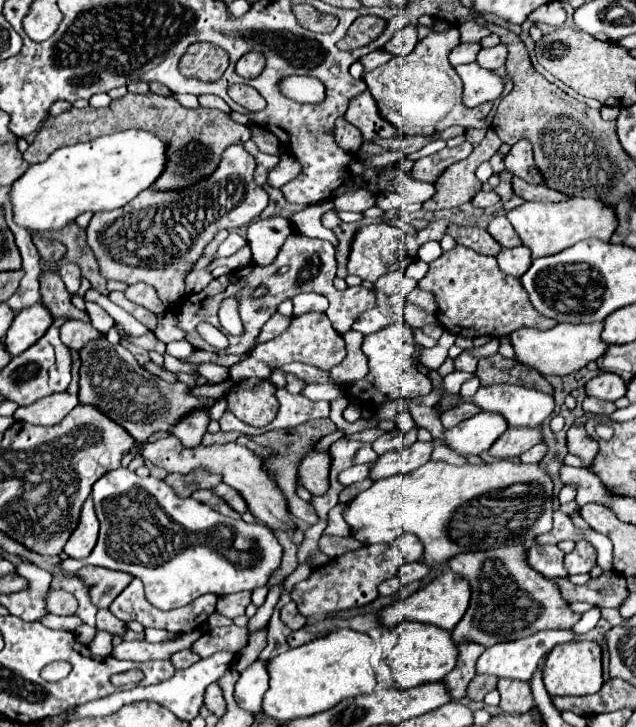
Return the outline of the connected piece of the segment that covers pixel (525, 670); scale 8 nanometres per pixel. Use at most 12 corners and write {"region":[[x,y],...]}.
{"region":[[540,631],[496,643],[476,675],[530,681],[542,657],[576,633]]}

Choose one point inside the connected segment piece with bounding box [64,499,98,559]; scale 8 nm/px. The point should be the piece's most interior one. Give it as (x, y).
(83, 539)

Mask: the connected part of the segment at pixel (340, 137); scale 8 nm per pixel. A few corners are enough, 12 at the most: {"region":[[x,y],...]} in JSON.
{"region":[[344,117],[336,119],[336,143],[356,153],[362,133]]}

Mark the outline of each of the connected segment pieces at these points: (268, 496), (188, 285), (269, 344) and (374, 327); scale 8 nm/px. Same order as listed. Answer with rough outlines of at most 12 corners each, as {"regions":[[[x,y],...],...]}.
{"regions":[[[174,433],[142,457],[168,473],[208,469],[270,529],[292,529],[262,459],[236,443],[184,447]],[[192,271],[185,292],[196,293],[212,281],[210,271]],[[324,313],[294,317],[232,365],[232,381],[300,363],[330,371],[346,357]],[[386,305],[364,311],[352,325],[362,335],[388,325]]]}

